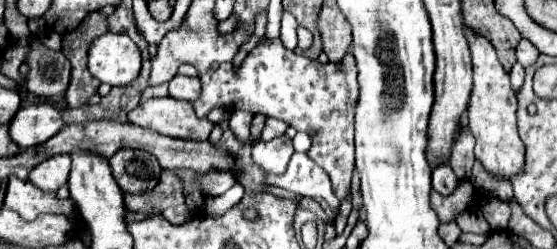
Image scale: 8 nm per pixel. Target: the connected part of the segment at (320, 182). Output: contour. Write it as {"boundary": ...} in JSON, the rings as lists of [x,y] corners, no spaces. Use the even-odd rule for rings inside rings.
{"boundary":[[[294,152],[286,173],[266,175],[262,185],[280,187],[300,197],[322,197],[333,209],[335,216],[338,216],[340,199],[334,197],[330,178],[326,177],[326,173],[305,152]]]}

